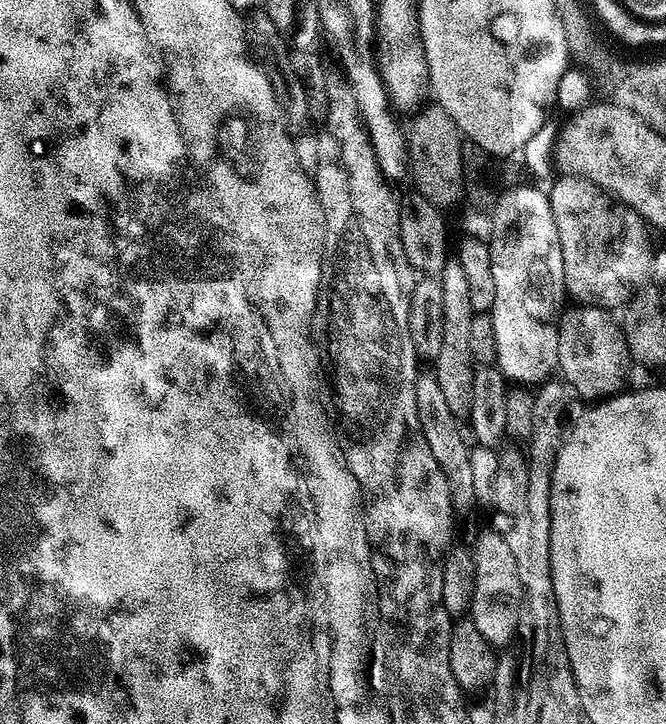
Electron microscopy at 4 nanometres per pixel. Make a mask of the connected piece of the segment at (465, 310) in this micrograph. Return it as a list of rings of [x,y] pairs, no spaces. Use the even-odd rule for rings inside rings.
[[[455,258],[449,259],[438,279],[442,286],[442,350],[438,350],[438,358],[434,361],[434,375],[450,410],[457,418],[464,418],[470,410],[470,386],[474,386],[477,369],[470,354],[470,322],[478,314],[470,306],[470,286]]]

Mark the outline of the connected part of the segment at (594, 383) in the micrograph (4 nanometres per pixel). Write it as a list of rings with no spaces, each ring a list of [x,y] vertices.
[[[581,305],[581,306],[574,306],[570,309],[567,309],[560,318],[560,321],[558,323],[559,330],[558,330],[558,364],[557,369],[559,370],[559,373],[561,374],[561,377],[567,381],[568,385],[573,390],[573,393],[579,398],[582,397],[586,400],[590,400],[588,402],[600,402],[604,399],[609,399],[611,396],[617,396],[627,387],[627,380],[628,380],[628,374],[630,372],[630,366],[632,367],[632,359],[629,354],[629,348],[626,346],[625,342],[625,336],[623,332],[623,327],[621,326],[621,323],[616,319],[616,321],[613,320],[611,316],[613,316],[607,309],[602,308],[594,308],[590,307],[588,305]]]

